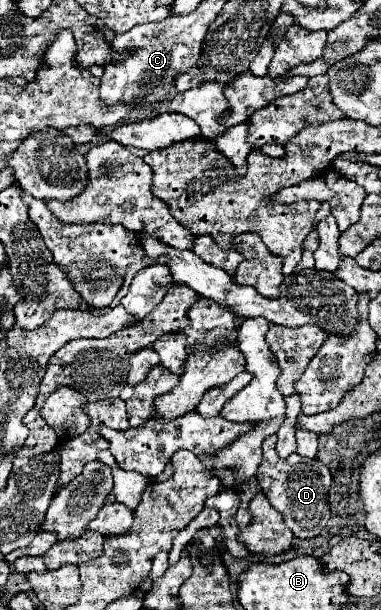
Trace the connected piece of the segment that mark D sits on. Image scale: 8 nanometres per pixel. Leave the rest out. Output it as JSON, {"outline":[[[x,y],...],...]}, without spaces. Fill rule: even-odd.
{"outline":[[[268,436],[262,444],[264,458],[258,466],[258,484],[262,486],[264,494],[268,496],[270,504],[282,512],[286,526],[298,538],[314,538],[322,532],[326,522],[330,520],[330,506],[328,506],[328,488],[332,482],[330,470],[320,460],[310,460],[300,454],[290,454],[288,458],[280,458],[276,454],[276,436]]]}

